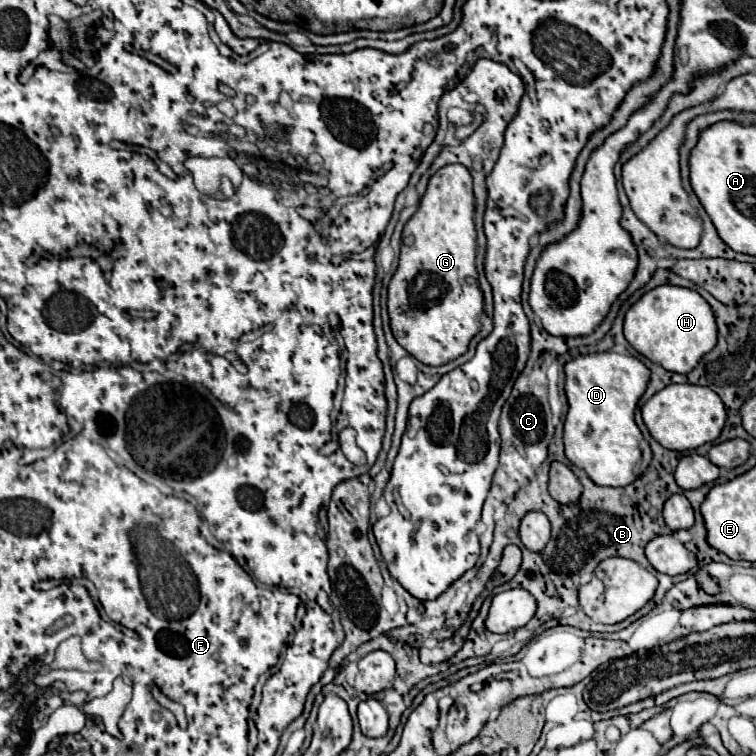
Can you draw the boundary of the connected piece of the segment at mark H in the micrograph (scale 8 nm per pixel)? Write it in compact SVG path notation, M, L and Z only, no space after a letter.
M660 285L642 295L626 313L624 335L640 355L674 373L692 371L718 341L716 319L706 299L692 289L674 285Z

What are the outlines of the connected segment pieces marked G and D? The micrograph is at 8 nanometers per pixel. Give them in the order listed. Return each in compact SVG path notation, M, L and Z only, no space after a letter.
M446 165L430 177L418 211L404 227L398 269L388 285L388 313L396 341L424 365L444 365L468 351L470 339L480 331L484 295L476 271L476 201L472 195L472 175L464 165Z
M614 351L580 355L566 363L568 415L564 421L566 457L602 487L626 487L650 465L652 449L634 421L638 399L648 387L648 367L630 355Z

